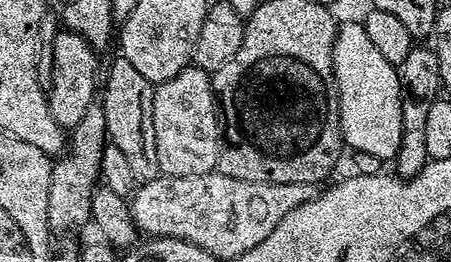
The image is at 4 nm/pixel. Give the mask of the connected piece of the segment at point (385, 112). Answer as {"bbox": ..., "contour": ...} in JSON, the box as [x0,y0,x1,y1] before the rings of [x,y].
{"bbox":[332,20,402,162],"contour":[[[348,20],[336,30],[336,41],[332,47],[332,77],[336,80],[336,93],[340,101],[340,138],[349,144],[352,152],[374,154],[384,162],[395,161],[398,146],[402,146],[402,96],[400,94],[400,73],[397,65],[386,62],[378,46],[370,42],[363,23]]]}

